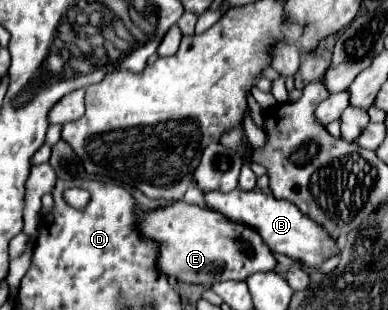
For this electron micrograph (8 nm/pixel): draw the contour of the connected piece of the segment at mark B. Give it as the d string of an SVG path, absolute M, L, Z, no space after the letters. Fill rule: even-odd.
M235 188L229 194L227 192L225 194L223 192L207 192L205 206L219 210L233 222L241 222L241 224L257 230L271 252L285 254L297 262L303 262L307 268L319 268L323 264L323 260L337 254L337 246L335 246L333 238L321 226L313 224L313 220L307 218L305 214L301 214L299 208L293 206L291 202L275 200L271 194L263 194L259 190L245 192L241 188Z

